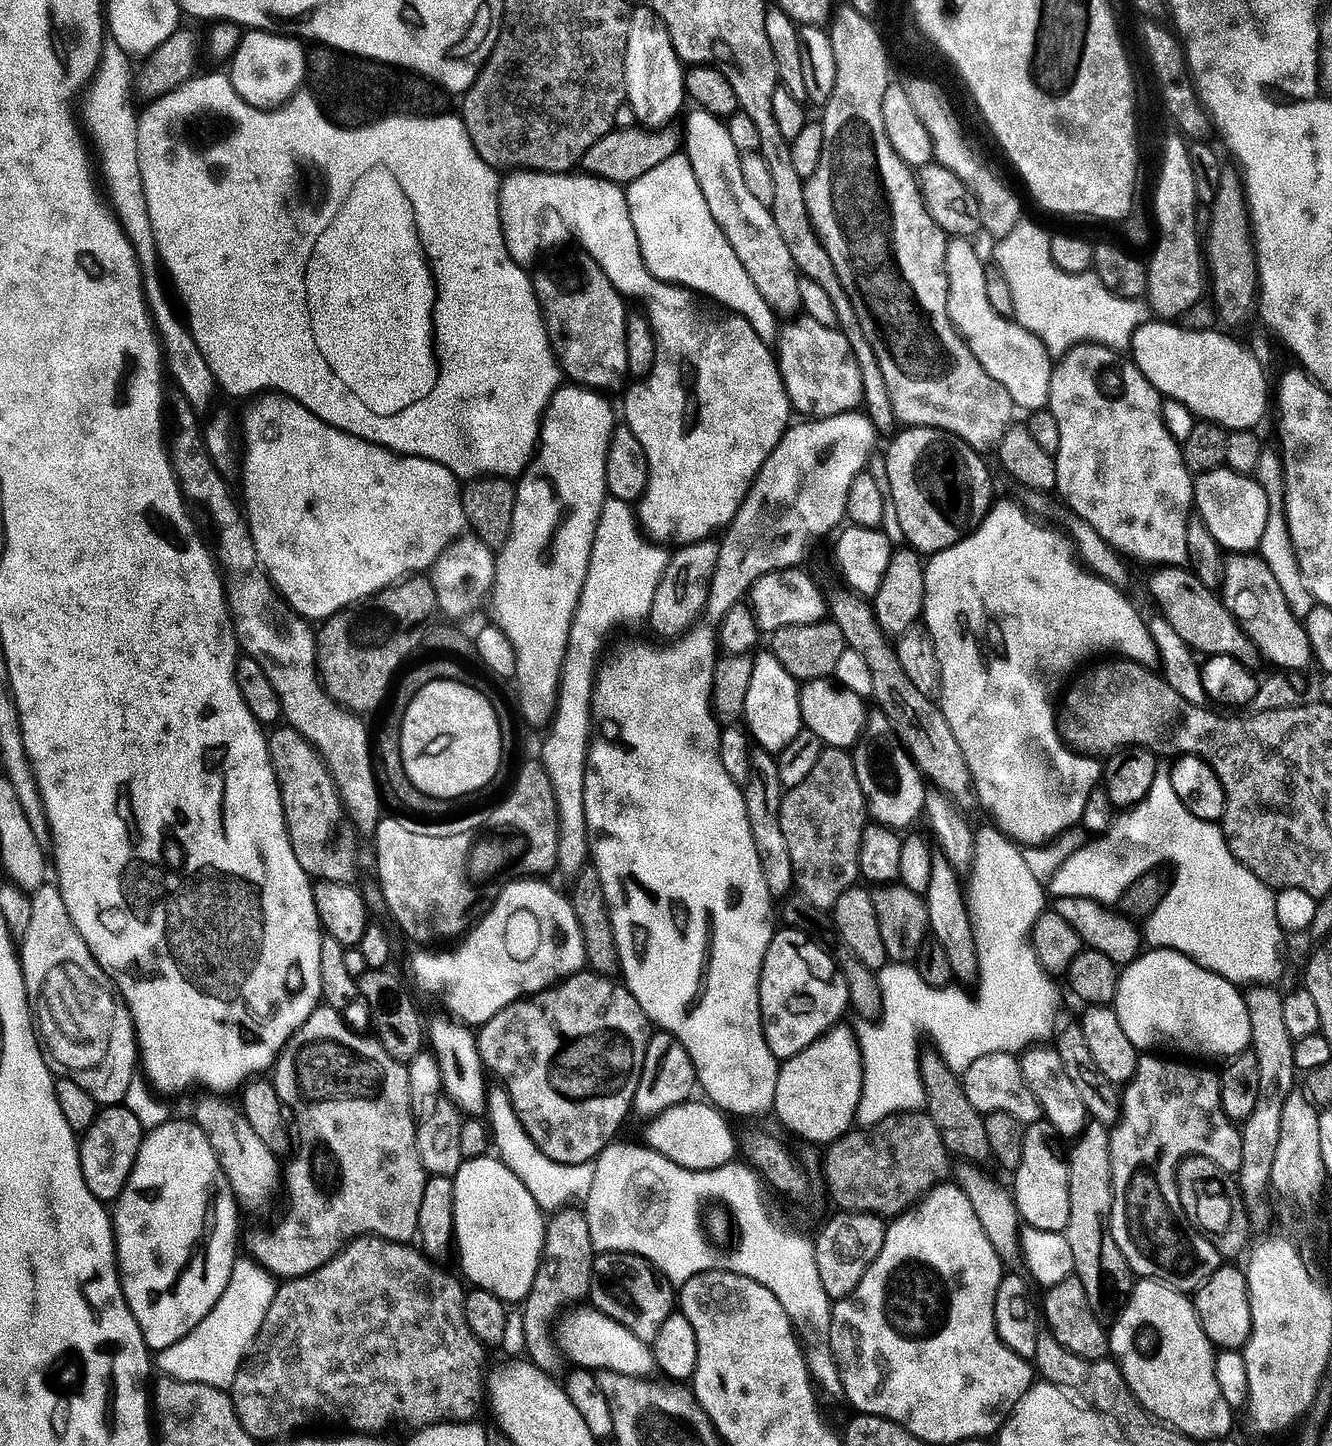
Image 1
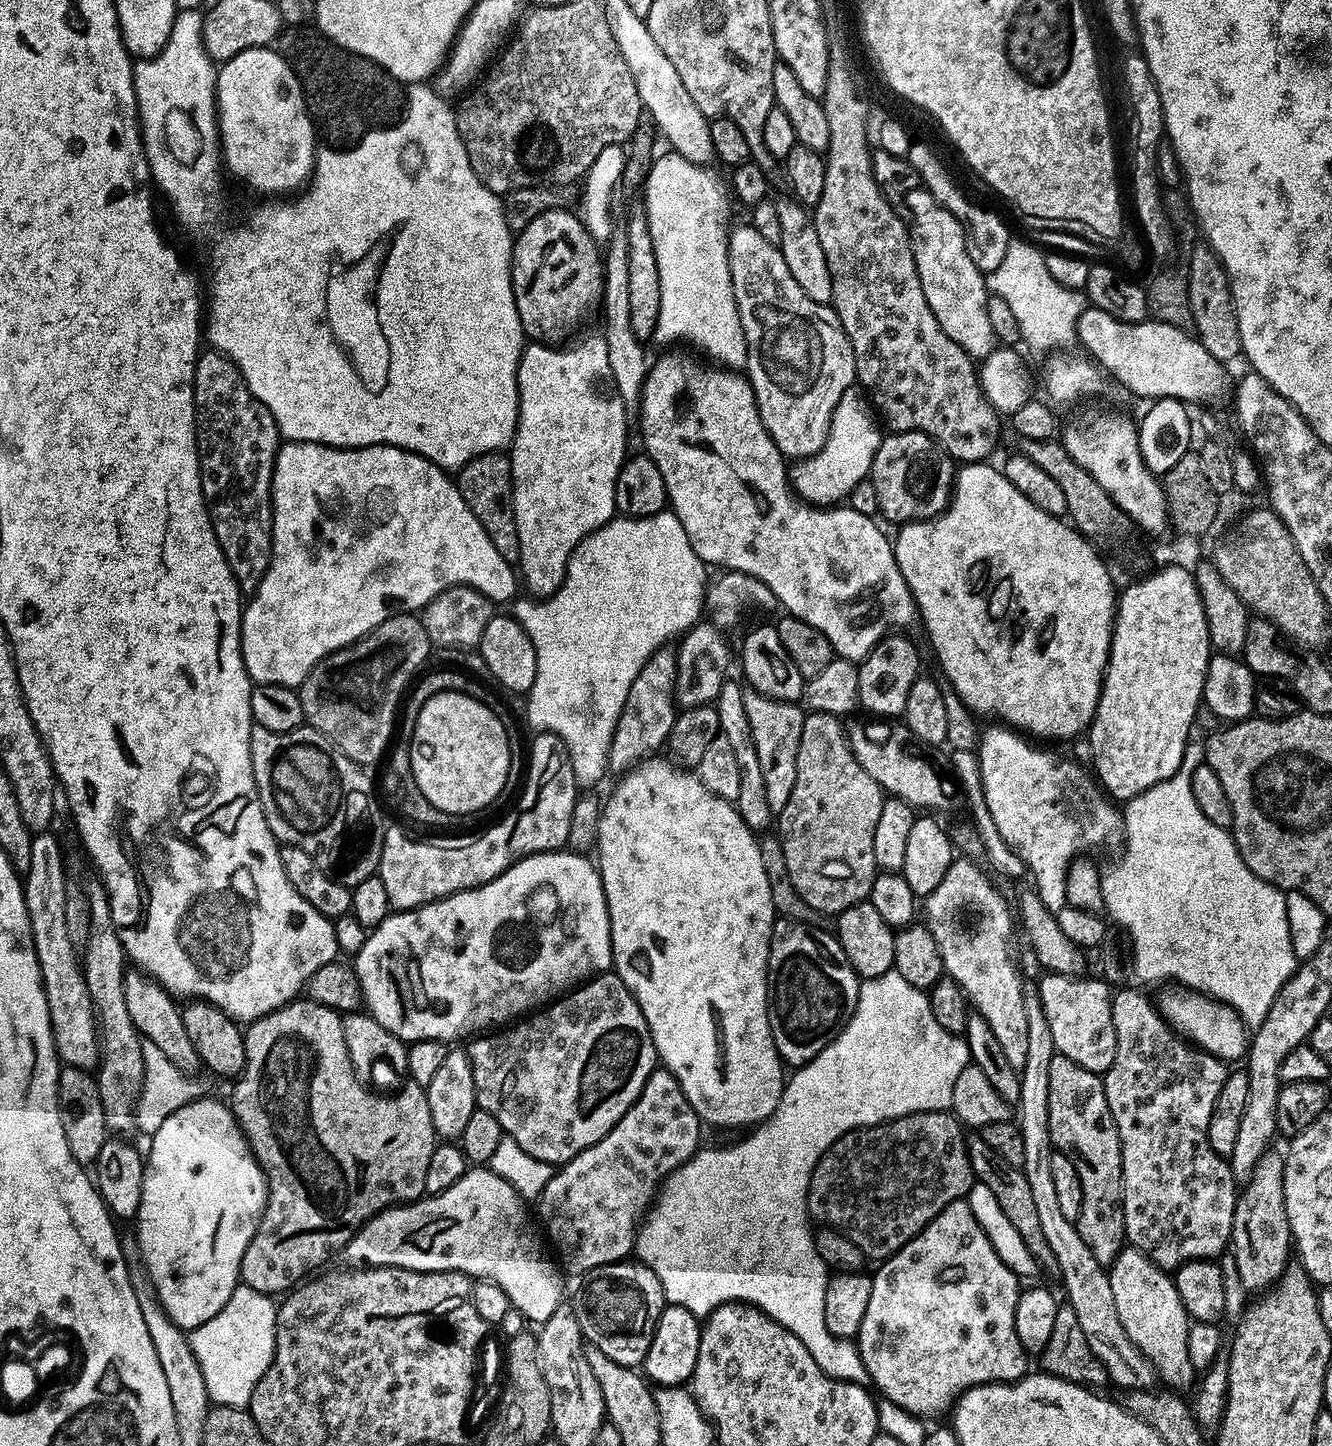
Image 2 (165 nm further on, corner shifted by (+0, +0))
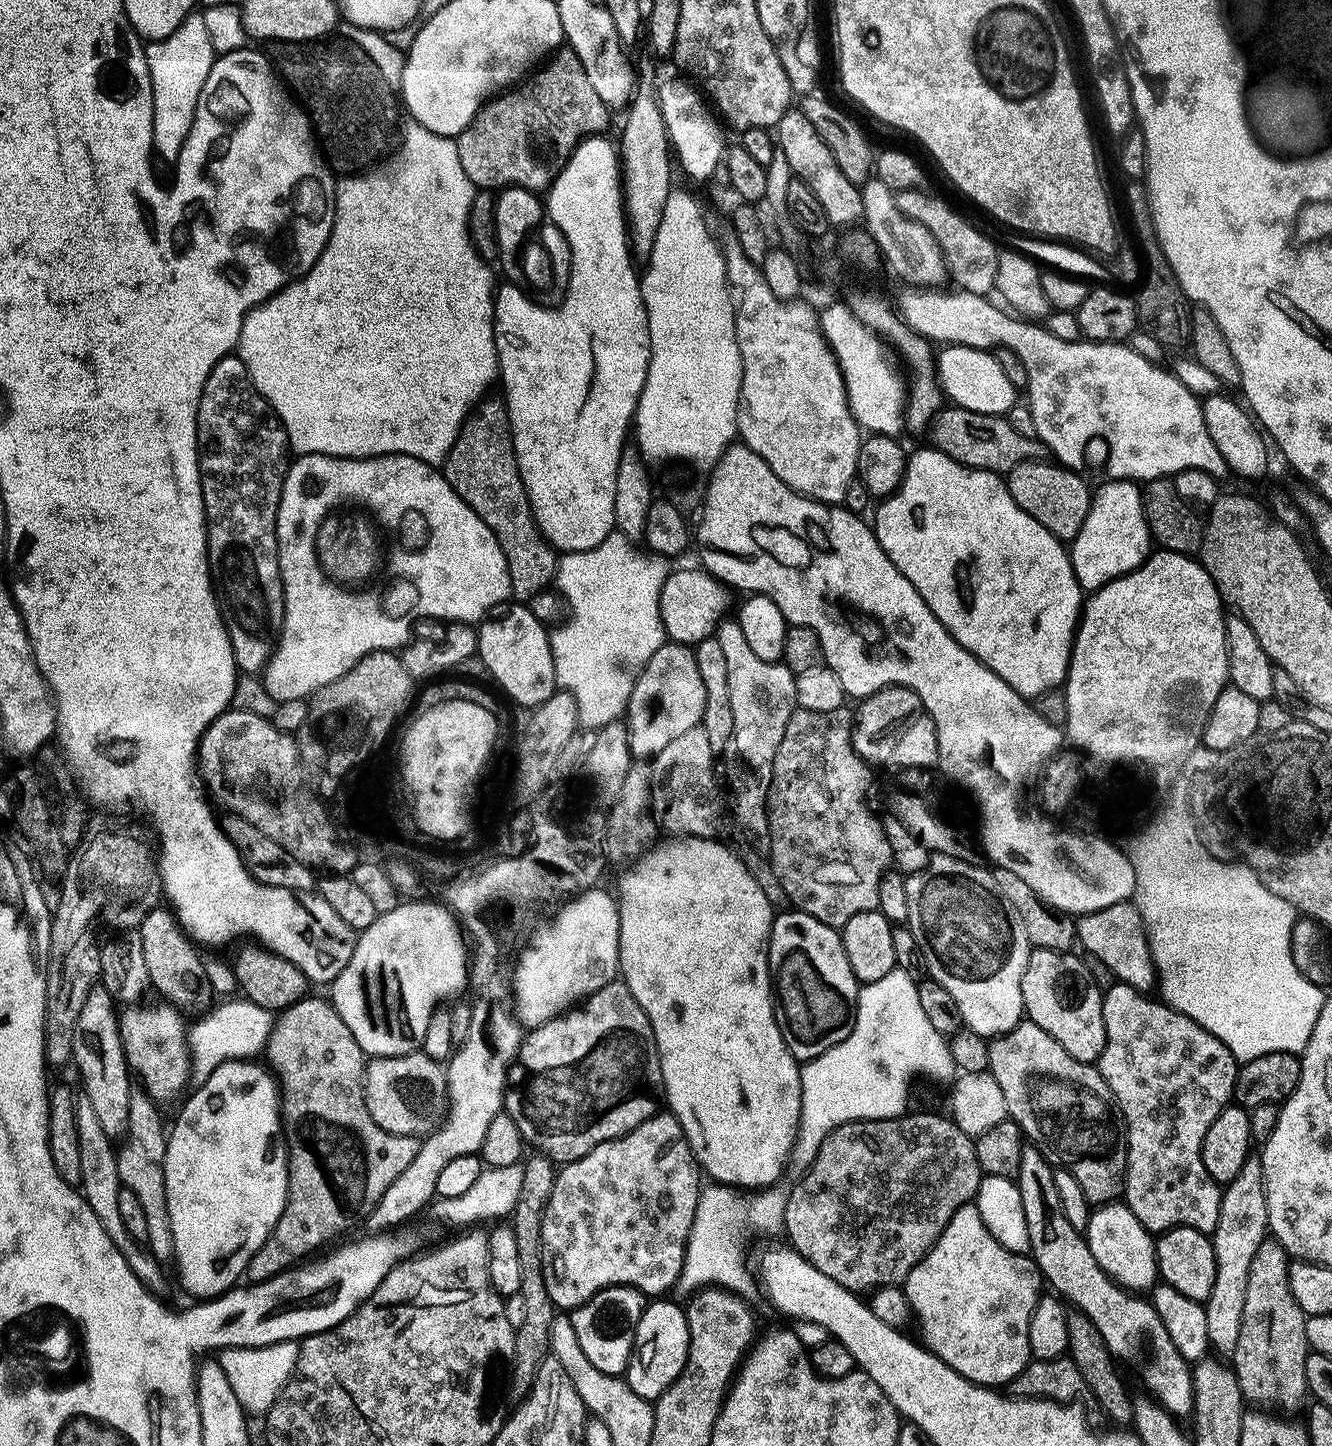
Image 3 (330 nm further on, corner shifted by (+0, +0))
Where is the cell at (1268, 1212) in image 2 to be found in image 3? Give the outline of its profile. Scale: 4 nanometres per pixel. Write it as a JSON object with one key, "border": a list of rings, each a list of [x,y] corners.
{"border":[[[1269,1238],[1258,1250],[1254,1263],[1250,1265],[1250,1286],[1246,1286],[1246,1310],[1242,1313],[1242,1334],[1238,1334],[1238,1346],[1230,1357],[1240,1389],[1245,1401],[1260,1410],[1275,1410],[1280,1414],[1292,1414],[1300,1407],[1305,1407],[1304,1399],[1309,1399],[1308,1379],[1306,1378],[1306,1362],[1310,1355],[1306,1326],[1308,1317],[1302,1306],[1298,1306],[1298,1298],[1294,1298],[1294,1290],[1290,1290],[1290,1257],[1276,1239]]]}

